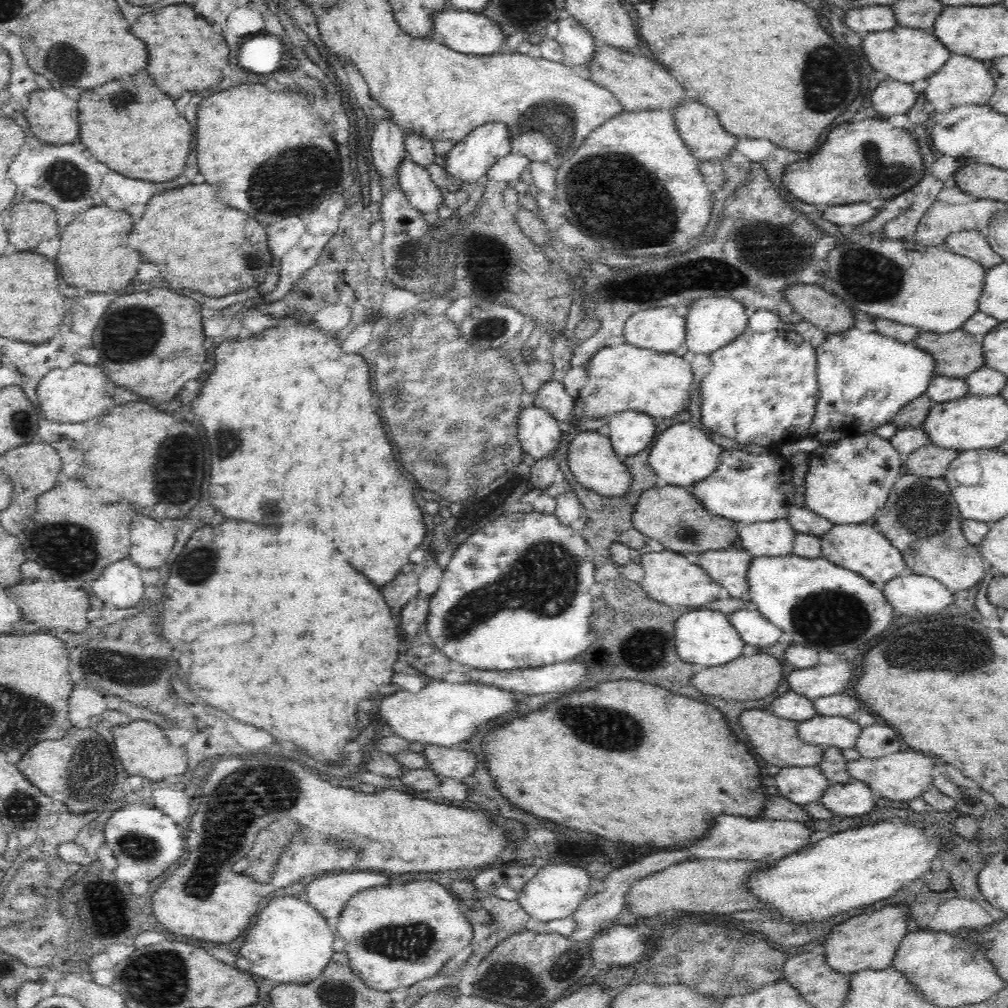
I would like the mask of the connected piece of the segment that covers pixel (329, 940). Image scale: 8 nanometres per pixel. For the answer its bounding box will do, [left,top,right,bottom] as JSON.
[240,896,337,984]

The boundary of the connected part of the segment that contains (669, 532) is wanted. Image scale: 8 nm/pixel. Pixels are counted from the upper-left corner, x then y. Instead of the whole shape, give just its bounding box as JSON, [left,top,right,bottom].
[632,485,739,555]

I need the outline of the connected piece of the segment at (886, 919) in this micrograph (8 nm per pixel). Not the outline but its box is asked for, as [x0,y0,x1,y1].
[821,904,909,976]

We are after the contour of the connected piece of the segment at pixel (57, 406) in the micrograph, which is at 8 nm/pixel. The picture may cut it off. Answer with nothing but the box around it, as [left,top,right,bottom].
[37,364,108,422]

